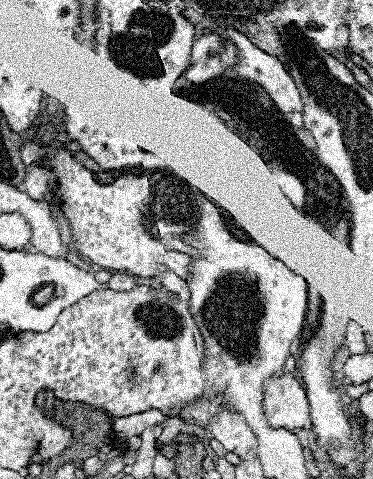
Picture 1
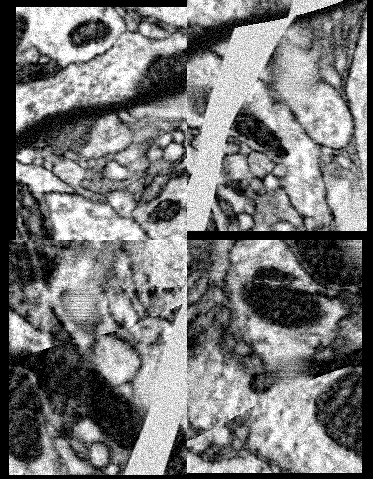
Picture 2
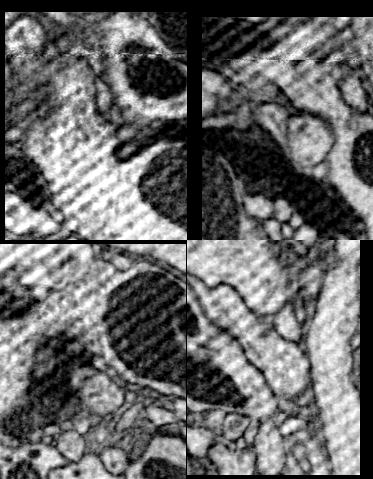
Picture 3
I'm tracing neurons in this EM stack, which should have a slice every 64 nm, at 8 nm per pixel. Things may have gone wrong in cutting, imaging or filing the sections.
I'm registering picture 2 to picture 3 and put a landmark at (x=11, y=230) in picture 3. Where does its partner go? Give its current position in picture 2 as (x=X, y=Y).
(x=192, y=449)

